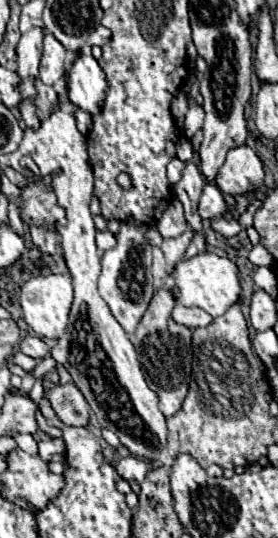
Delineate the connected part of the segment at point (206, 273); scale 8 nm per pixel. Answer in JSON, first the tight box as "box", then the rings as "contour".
{"box":[174,253,240,317],"contour":[[[214,253],[196,255],[194,259],[182,259],[174,269],[174,291],[178,291],[180,303],[186,307],[198,307],[210,313],[212,317],[220,317],[228,311],[230,305],[240,301],[240,271],[238,265],[228,257],[218,257]]]}

